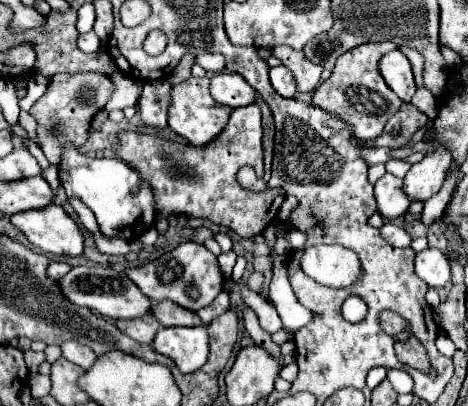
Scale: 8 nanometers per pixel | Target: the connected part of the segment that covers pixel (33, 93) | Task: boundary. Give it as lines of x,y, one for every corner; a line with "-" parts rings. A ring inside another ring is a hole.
42,74
30,76
28,92
26,92
26,96
20,100
20,108
22,108
22,110
30,110
32,104
44,94
44,90
48,88
48,84
50,84
50,78
48,78
48,76
42,76

